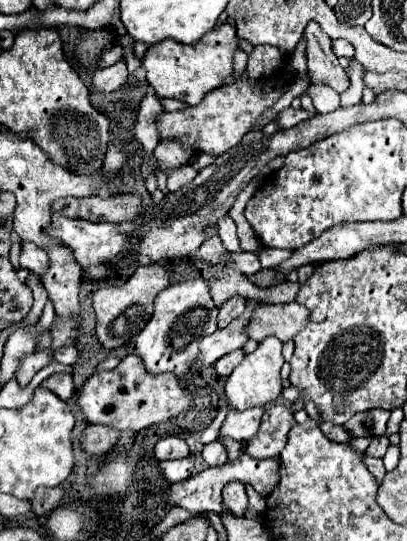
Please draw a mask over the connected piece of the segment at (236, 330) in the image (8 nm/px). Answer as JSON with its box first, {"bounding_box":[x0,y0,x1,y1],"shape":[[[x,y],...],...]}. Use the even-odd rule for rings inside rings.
{"bounding_box":[191,300,257,368],"shape":[[[247,300],[247,310],[243,312],[243,316],[235,318],[227,328],[213,332],[211,336],[205,336],[201,340],[201,350],[199,356],[191,362],[191,368],[207,368],[211,364],[215,364],[221,356],[225,356],[227,352],[233,352],[237,348],[241,348],[247,342],[247,336],[243,334],[243,328],[247,326],[247,320],[251,318],[251,310],[255,308],[257,300]]]}

